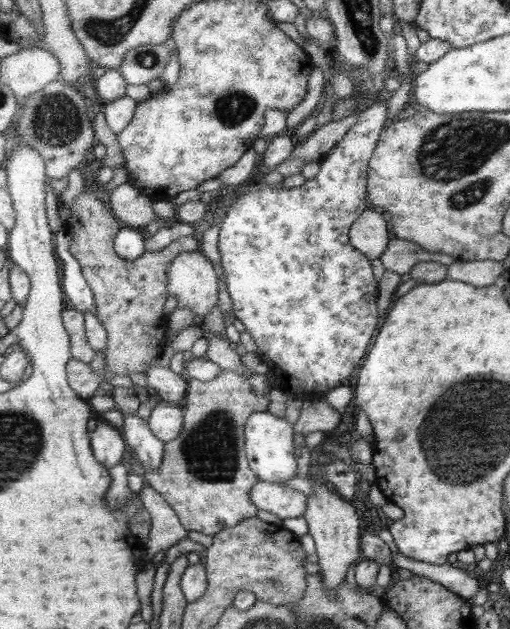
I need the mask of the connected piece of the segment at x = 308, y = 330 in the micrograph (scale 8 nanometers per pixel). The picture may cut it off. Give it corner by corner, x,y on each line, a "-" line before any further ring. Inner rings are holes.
385,94
385,99
379,100
372,106
357,114
355,123
345,132
343,138
335,144
331,152
320,161
320,168
317,175
307,181
306,184
299,187
287,188
281,184
281,189
271,189
265,187
259,191
247,191
245,195
238,197
235,203
228,207
226,217
220,225
218,235
218,249
221,255
221,267
225,272
225,285
229,292
233,304
233,315
241,321
246,331
250,333
252,339
257,344
257,351
261,359
267,366
271,367
273,373
279,379
285,379
287,387
285,389
289,394
298,396
301,400
320,398
325,395
331,388
339,387
349,382
355,365
359,365
359,361
363,359
367,345
371,341
373,331
377,329
377,281
373,275
372,263
363,253
351,246
349,229
357,220
357,217
366,211
370,206
368,204
368,194
366,193
366,182
368,174
369,159
373,157
373,151
381,137
381,131
384,129
385,120
387,119
387,102
391,100
390,94

